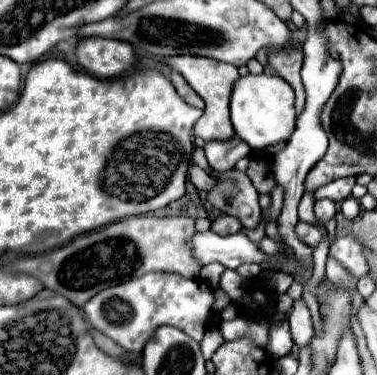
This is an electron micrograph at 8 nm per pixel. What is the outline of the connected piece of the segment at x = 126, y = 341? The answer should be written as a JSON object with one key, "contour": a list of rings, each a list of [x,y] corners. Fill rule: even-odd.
{"contour":[[[149,272],[137,280],[129,280],[115,288],[105,288],[103,292],[95,294],[85,306],[85,314],[91,326],[111,340],[115,340],[127,352],[141,352],[145,342],[151,338],[155,328],[169,324],[181,328],[193,340],[201,342],[207,316],[213,306],[213,294],[207,282],[187,280],[179,274],[165,274],[165,272]]]}

